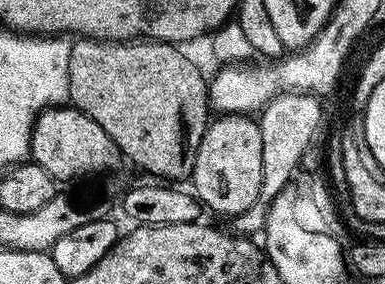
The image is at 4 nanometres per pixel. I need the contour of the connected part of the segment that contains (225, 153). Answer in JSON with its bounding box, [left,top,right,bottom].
[191,115,265,219]

